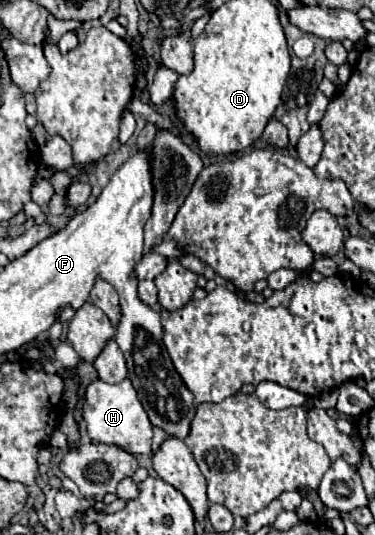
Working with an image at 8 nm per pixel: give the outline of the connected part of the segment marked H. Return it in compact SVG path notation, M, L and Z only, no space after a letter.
M100 379L90 383L84 393L82 417L88 423L88 435L92 441L124 447L128 453L134 453L134 455L140 455L140 453L150 455L150 451L152 451L152 423L140 403L138 393L132 387L130 379L112 383L112 385L104 383Z

